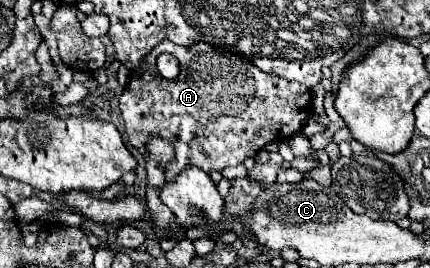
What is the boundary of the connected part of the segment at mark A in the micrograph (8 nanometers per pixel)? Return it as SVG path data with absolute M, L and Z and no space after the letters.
M170 39L168 53L172 53L180 63L180 75L176 79L164 79L158 73L152 57L146 57L140 67L130 71L128 87L120 97L120 111L126 123L128 141L140 153L144 153L148 135L160 135L172 143L176 151L176 161L164 167L166 179L176 179L176 175L180 175L180 171L190 165L200 167L204 173L212 173L214 169L222 171L230 165L240 165L244 163L244 159L256 157L266 143L284 141L288 139L288 135L302 131L312 115L312 93L308 87L296 81L286 81L272 73L264 73L240 55L234 55L210 43L194 43L190 47L182 47L174 45Z

